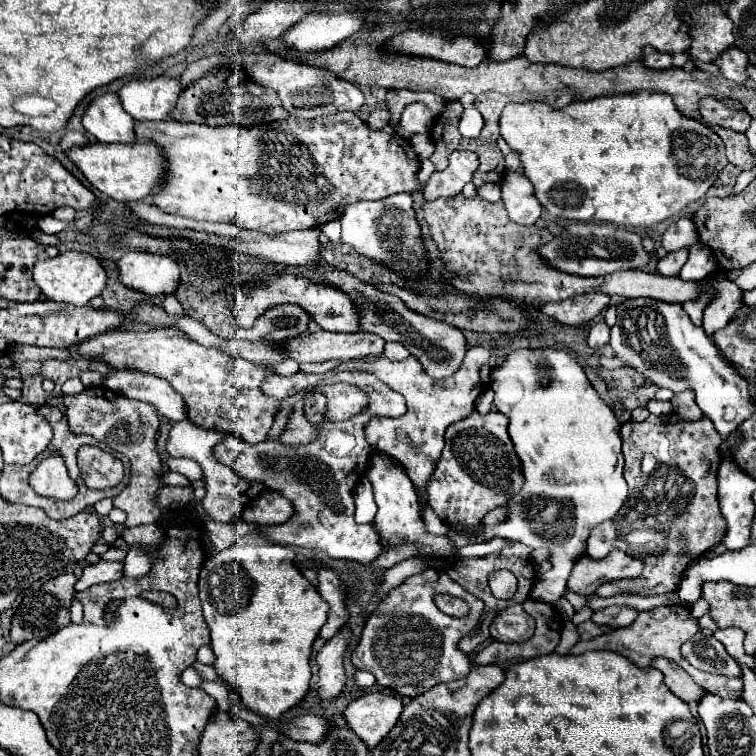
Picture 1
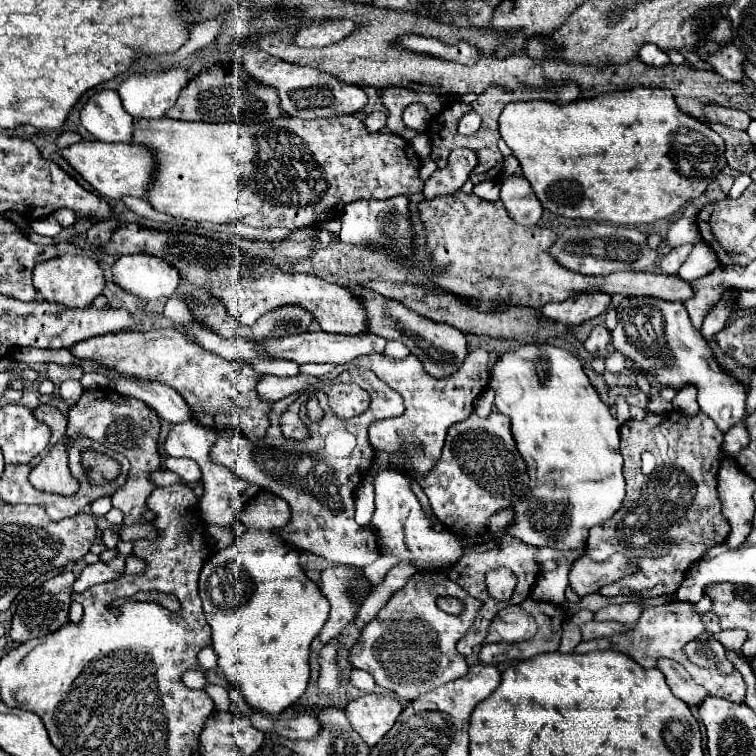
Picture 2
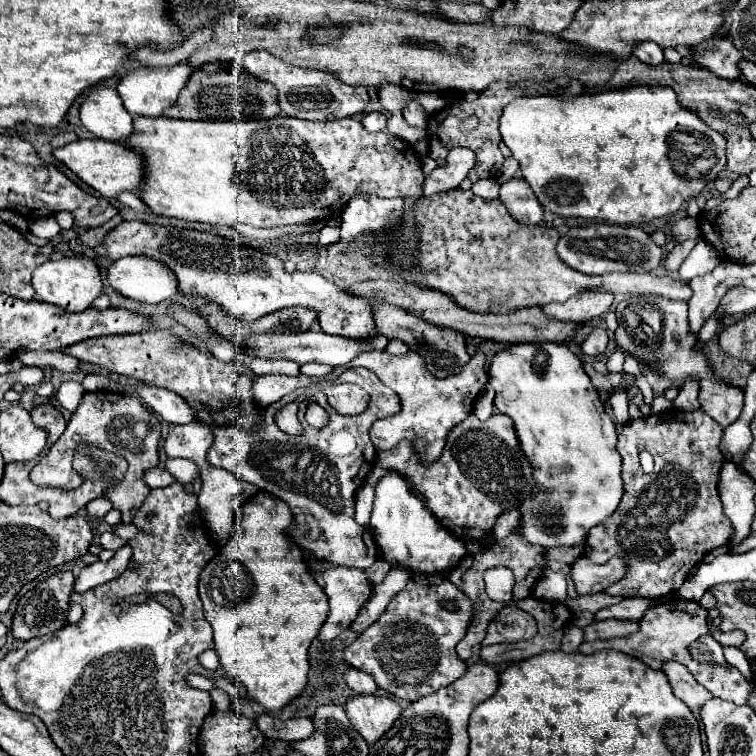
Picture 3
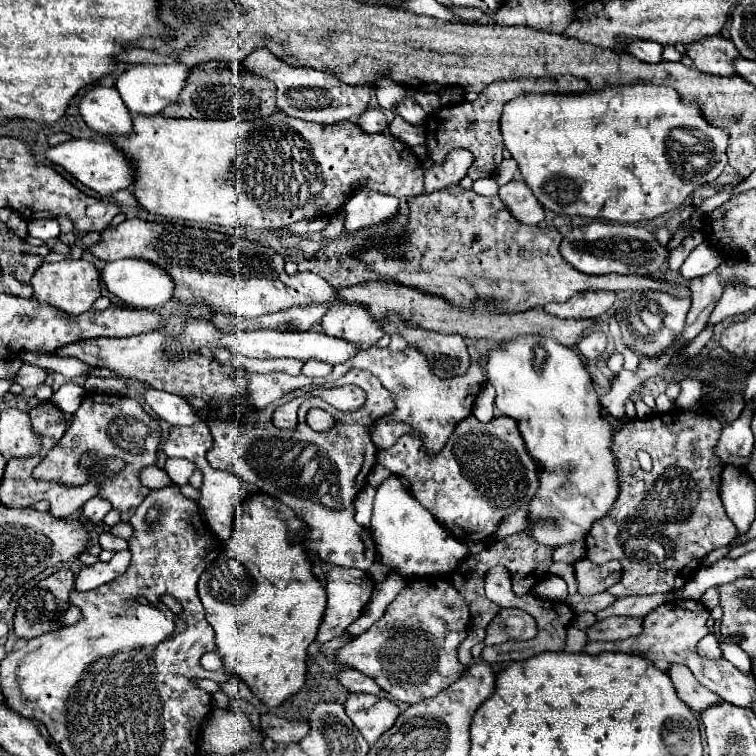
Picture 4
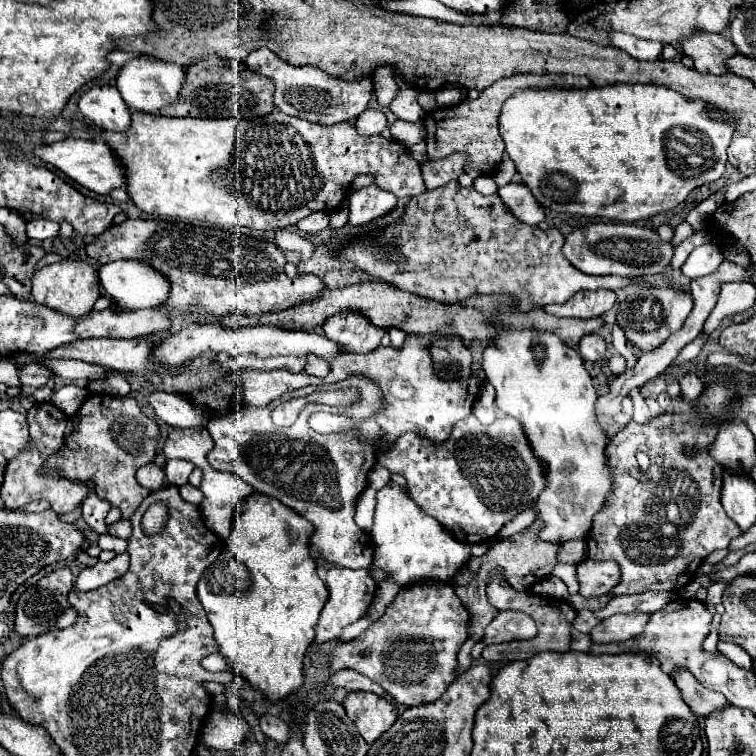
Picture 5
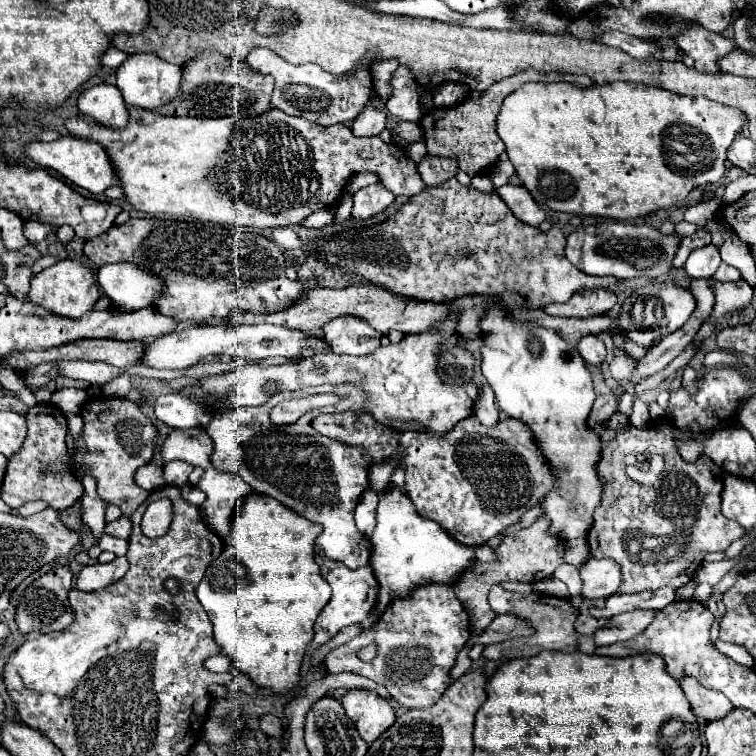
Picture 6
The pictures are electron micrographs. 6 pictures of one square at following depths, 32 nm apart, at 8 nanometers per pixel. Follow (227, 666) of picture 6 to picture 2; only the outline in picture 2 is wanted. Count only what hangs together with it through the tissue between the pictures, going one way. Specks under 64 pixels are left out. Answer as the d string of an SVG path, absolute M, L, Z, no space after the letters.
M208 646L208 648L202 648L198 652L198 662L204 666L204 668L216 668L216 654L214 650Z

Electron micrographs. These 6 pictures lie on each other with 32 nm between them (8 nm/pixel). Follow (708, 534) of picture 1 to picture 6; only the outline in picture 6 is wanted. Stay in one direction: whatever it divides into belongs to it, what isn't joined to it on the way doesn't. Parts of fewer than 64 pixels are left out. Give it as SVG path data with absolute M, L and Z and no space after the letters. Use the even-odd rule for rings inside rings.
M662 416L644 428L632 424L626 426L604 448L600 474L606 480L606 490L594 512L594 528L588 534L588 544L590 554L612 554L612 560L620 564L620 594L636 594L664 586L680 588L680 576L694 572L704 554L726 550L744 534L744 528L734 520L728 520L720 508L724 470L708 456L698 456L698 460L686 462L678 452L678 440L704 442L712 434L714 432L684 432L682 428L676 428L668 416ZM638 452L648 458L656 454L664 458L664 470L654 484L640 484L628 476L626 468L638 466ZM676 544L684 548L680 556L684 556L684 564L692 564L692 568L680 568L680 560L676 560Z

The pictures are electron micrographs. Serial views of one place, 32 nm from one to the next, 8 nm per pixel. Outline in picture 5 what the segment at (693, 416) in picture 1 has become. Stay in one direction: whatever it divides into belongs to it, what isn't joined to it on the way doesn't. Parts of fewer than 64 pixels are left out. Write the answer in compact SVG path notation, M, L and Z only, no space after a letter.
M686 374L682 380L680 380L680 388L682 388L682 398L688 400L688 402L694 402L702 390L702 382L698 380L698 376L694 374Z

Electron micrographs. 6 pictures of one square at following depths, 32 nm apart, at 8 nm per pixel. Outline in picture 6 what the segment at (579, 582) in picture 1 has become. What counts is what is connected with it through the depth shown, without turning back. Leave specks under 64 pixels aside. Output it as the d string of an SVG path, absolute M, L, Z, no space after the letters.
M588 558L580 566L580 578L582 578L582 596L590 600L600 600L616 594L622 582L620 568L614 560L596 560L596 558Z

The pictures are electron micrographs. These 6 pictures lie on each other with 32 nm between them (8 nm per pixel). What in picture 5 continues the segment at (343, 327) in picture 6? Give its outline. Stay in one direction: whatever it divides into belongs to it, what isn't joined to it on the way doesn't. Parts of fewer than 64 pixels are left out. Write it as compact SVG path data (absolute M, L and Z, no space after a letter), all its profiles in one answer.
M356 310L336 312L336 316L328 316L328 320L322 324L322 330L330 340L340 342L344 348L356 354L378 348L382 336L386 334L378 328L372 328L364 316L356 316Z

